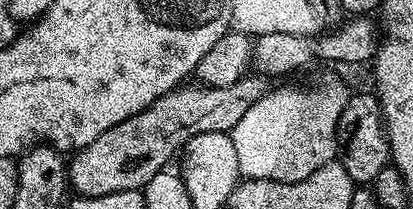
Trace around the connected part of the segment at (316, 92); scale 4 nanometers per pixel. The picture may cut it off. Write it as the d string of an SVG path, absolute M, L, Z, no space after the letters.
M328 82L325 86L308 86L303 90L300 86L284 86L281 90L269 89L256 103L247 110L246 116L238 120L238 124L230 132L238 156L238 168L241 179L274 180L275 182L301 182L306 180L318 168L333 161L337 157L336 129L342 116L342 108L350 97L340 82Z

